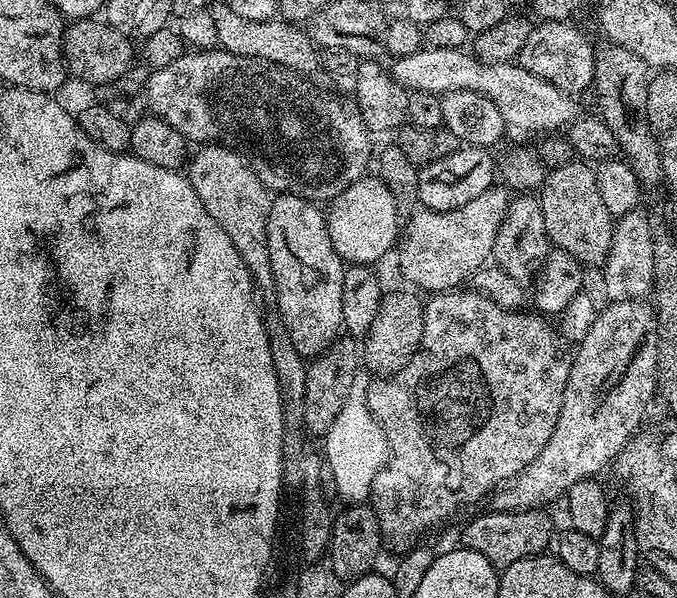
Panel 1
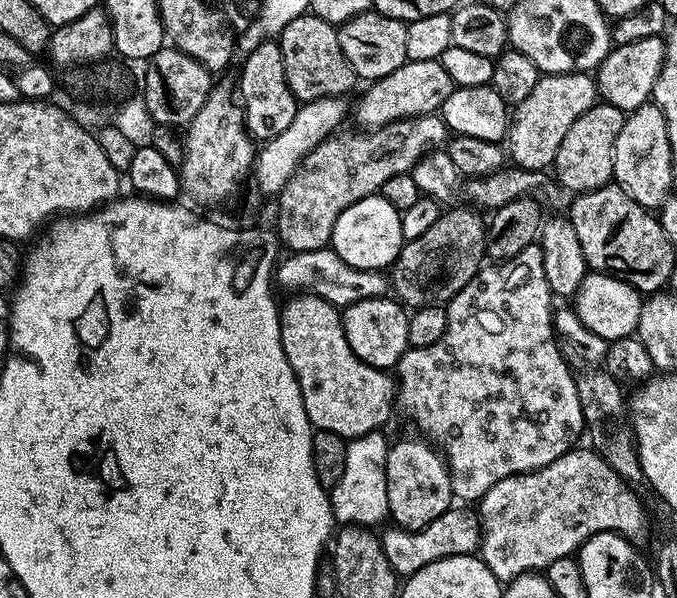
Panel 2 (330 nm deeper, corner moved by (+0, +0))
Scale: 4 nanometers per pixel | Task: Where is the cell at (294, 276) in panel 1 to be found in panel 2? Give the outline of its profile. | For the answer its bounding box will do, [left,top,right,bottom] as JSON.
[280,294,398,441]

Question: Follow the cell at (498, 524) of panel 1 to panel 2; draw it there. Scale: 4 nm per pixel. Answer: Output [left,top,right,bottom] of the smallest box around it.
[380,506,480,578]

